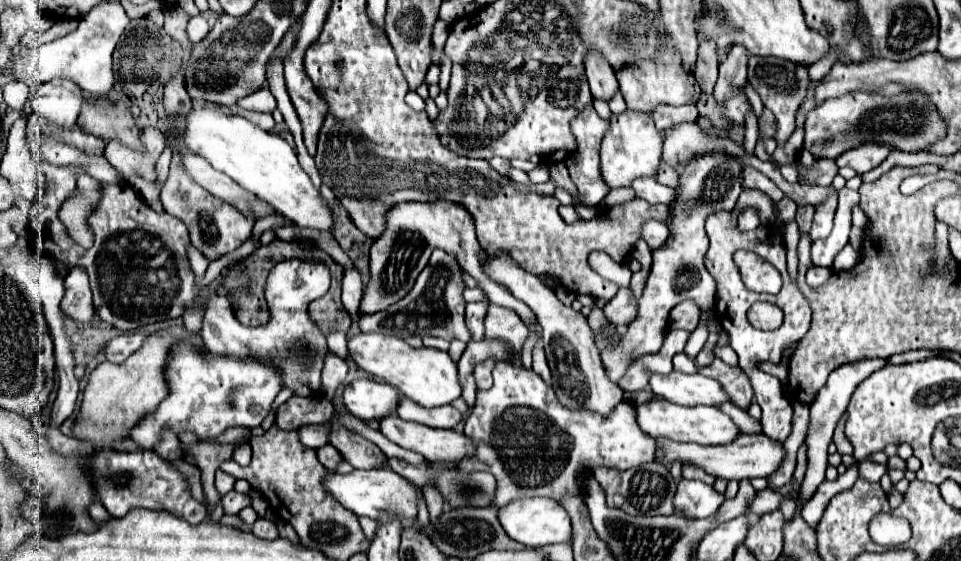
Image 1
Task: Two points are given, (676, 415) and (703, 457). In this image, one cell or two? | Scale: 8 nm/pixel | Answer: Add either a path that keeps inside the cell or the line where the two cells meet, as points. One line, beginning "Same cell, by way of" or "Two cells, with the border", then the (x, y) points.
Two cells, with the border (656, 439), (664, 438), (674, 440), (675, 442), (715, 447), (734, 443), (742, 433)

